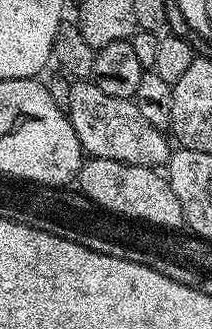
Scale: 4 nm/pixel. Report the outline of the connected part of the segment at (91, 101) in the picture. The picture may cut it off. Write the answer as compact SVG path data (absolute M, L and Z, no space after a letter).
M91 80L76 83L72 87L67 115L82 151L94 159L122 161L124 164L152 168L168 161L171 145L164 137L164 131L153 126L139 112L136 101L105 95Z

